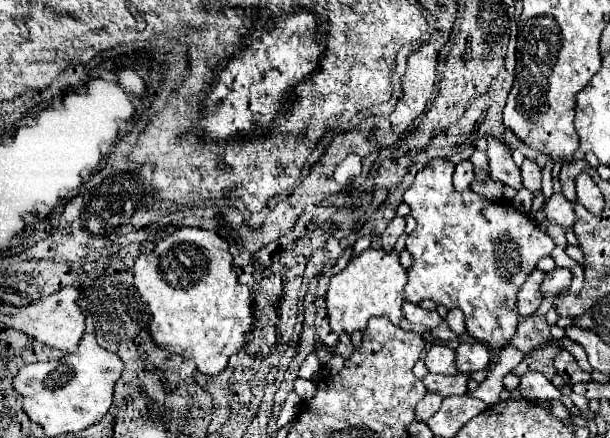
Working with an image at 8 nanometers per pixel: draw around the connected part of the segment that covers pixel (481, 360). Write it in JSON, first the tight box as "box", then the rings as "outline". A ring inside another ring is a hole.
{"box":[456,342,490,372],"outline":[[[462,342],[456,350],[456,366],[460,372],[484,370],[490,362],[490,352],[482,342]]]}

